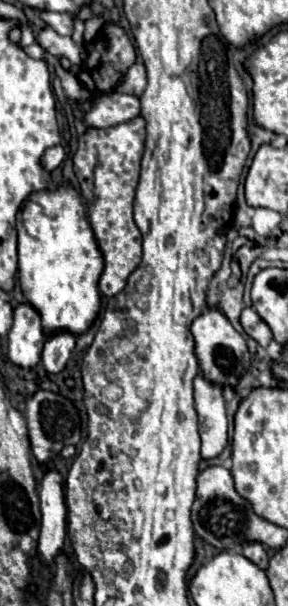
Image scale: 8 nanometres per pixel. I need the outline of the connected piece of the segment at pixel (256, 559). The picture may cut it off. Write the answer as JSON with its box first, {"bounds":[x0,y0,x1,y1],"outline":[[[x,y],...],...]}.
{"bounds":[242,542,268,570],"outline":[[[248,542],[244,546],[244,552],[242,552],[248,560],[252,560],[254,564],[258,564],[262,570],[268,568],[268,554],[264,550],[264,546],[260,542]]]}

